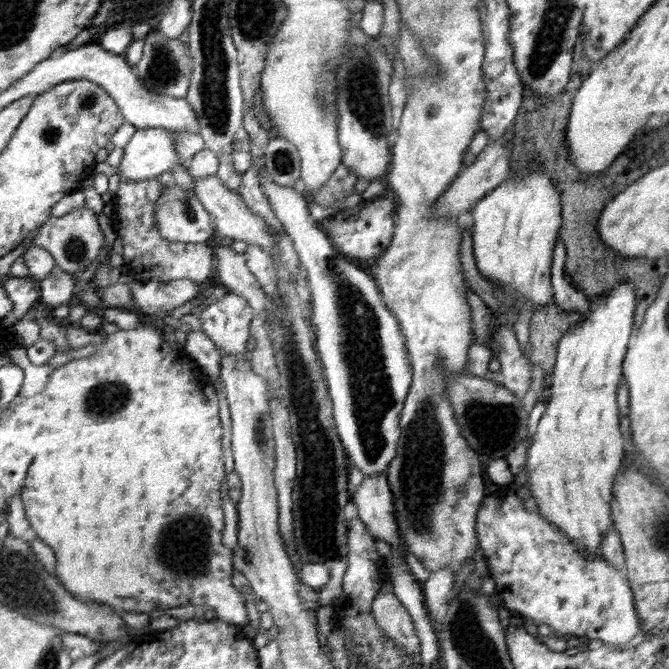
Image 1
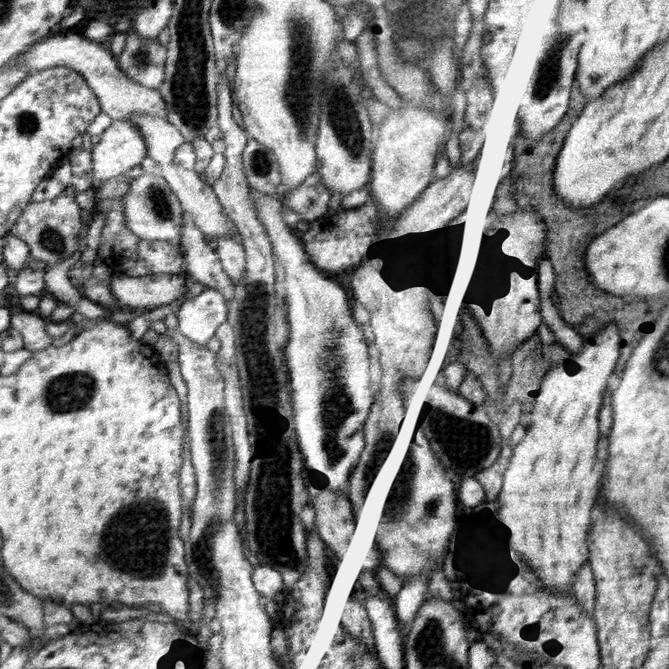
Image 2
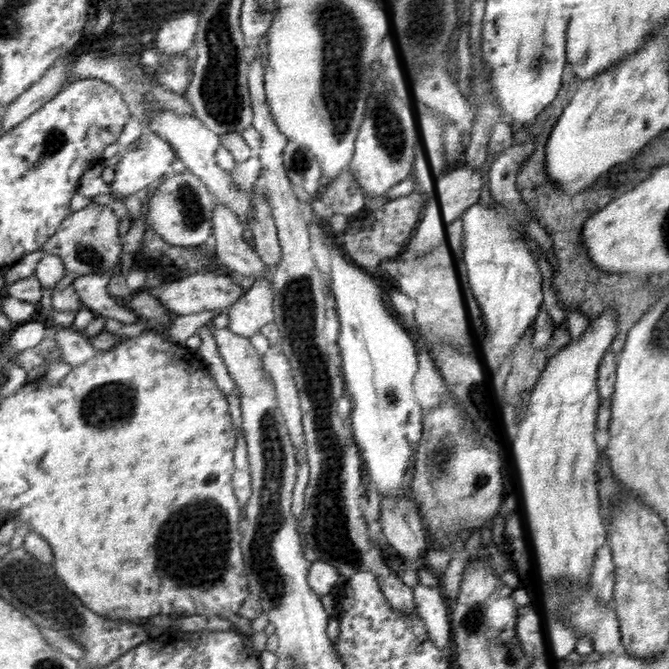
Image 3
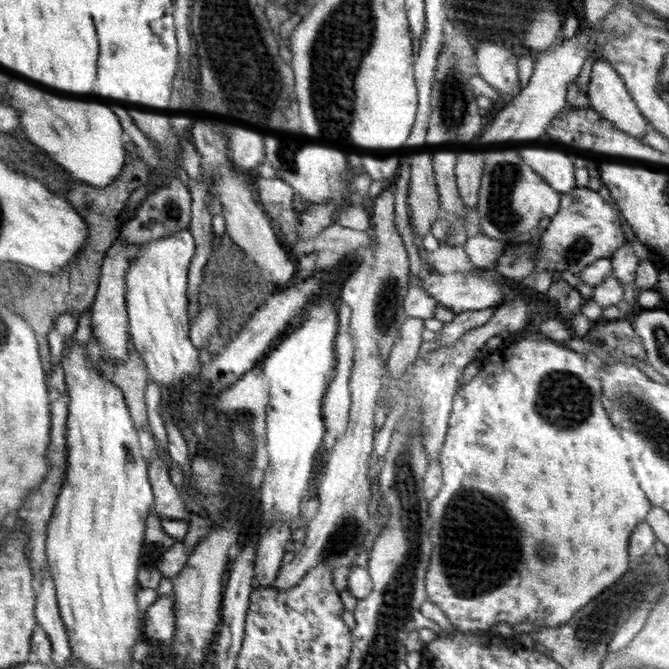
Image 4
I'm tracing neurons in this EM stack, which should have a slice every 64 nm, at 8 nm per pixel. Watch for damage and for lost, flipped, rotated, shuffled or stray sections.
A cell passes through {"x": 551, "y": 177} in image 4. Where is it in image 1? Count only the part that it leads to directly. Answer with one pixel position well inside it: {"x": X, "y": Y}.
{"x": 151, "y": 152}

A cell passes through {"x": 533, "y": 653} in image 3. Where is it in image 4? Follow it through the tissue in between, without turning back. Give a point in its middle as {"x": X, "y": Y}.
{"x": 158, "y": 624}

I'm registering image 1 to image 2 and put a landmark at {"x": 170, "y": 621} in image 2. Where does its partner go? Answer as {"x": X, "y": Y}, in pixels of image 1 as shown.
{"x": 223, "y": 625}

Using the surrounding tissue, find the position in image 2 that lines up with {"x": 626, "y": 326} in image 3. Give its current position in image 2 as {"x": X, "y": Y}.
{"x": 625, "y": 357}

